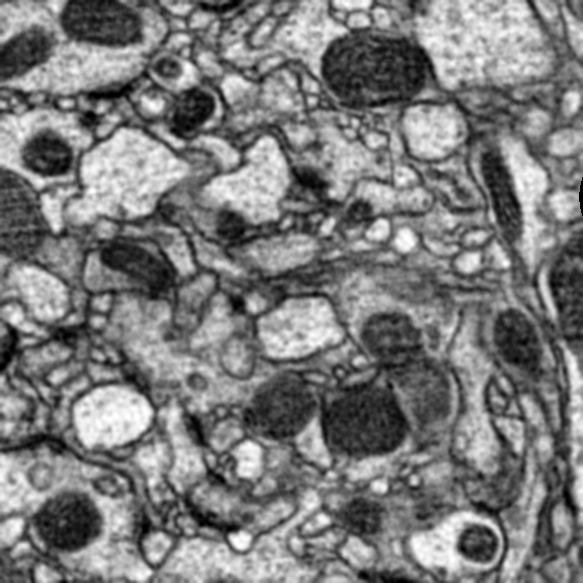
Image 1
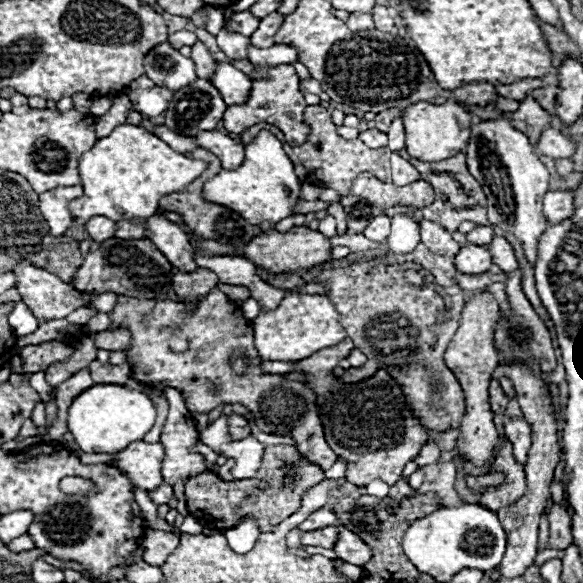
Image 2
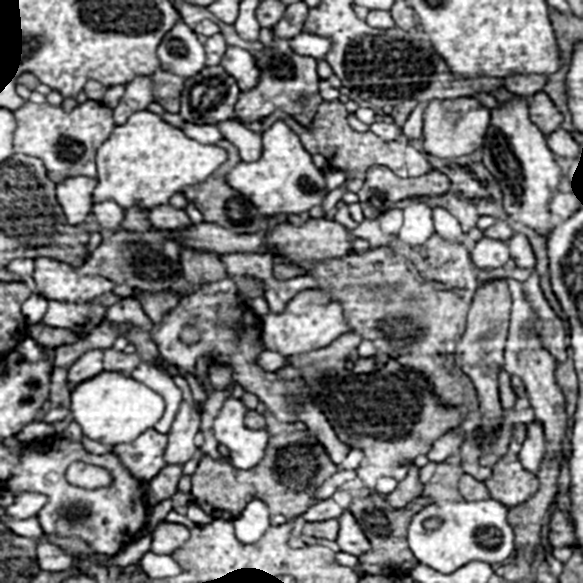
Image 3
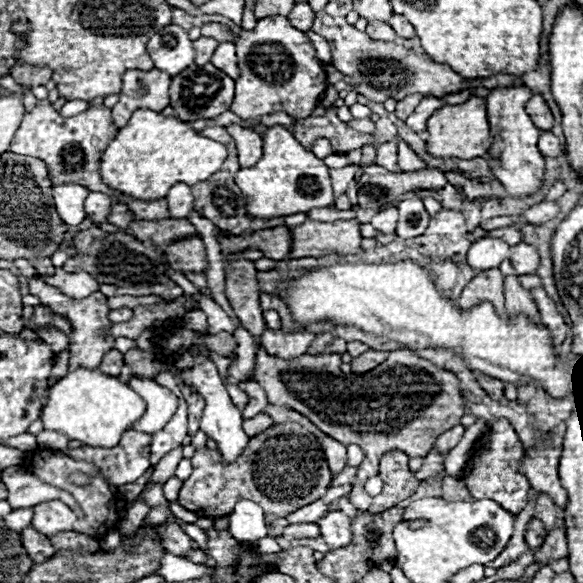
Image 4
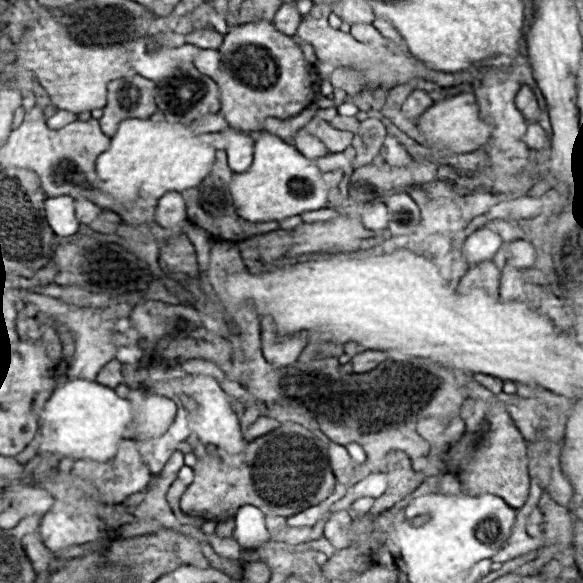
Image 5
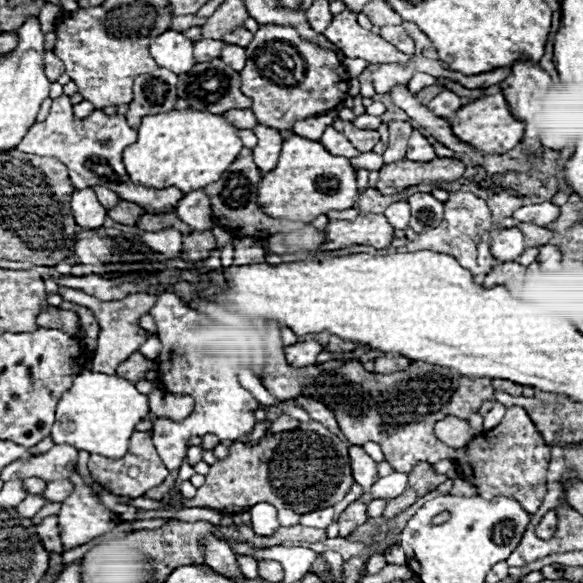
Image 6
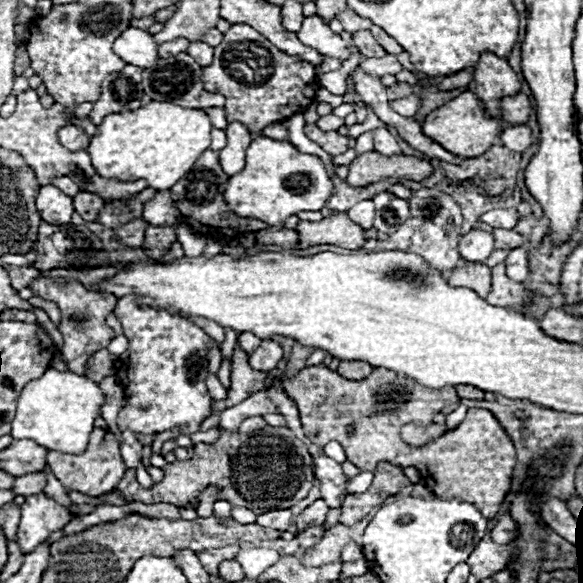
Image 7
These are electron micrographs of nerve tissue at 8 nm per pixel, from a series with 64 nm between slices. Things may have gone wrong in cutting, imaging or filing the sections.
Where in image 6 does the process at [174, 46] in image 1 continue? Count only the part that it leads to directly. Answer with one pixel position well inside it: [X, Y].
[241, 37]

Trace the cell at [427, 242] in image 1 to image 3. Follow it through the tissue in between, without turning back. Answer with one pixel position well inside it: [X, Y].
[451, 229]

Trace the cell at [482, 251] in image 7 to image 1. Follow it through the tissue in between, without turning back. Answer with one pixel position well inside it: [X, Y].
[470, 264]

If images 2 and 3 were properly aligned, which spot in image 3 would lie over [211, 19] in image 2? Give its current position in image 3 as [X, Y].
[230, 11]

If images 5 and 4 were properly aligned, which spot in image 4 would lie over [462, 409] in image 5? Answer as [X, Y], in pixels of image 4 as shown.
[463, 412]

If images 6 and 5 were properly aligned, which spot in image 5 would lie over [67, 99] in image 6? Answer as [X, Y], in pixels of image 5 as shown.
[40, 107]

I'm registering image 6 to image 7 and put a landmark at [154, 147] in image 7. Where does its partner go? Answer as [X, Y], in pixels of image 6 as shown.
[186, 148]

